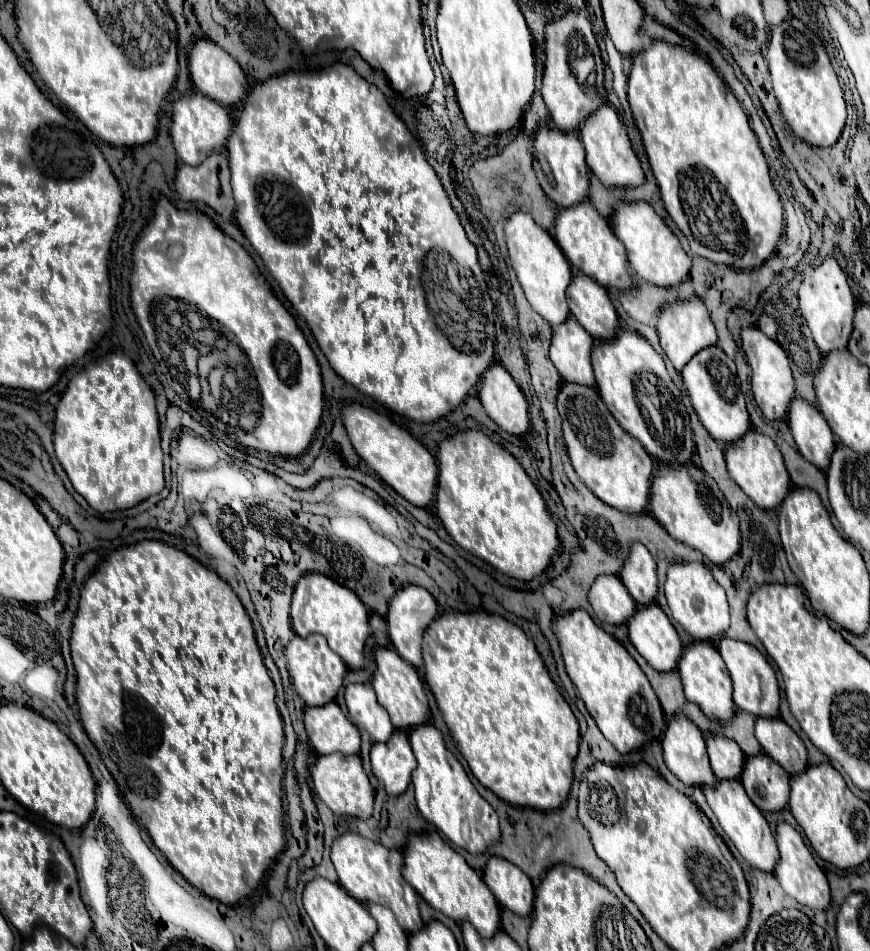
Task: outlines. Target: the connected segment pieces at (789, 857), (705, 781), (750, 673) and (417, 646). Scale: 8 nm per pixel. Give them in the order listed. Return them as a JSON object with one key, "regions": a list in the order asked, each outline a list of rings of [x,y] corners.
{"regions":[[[[781,822],[777,826],[777,834],[775,834],[775,842],[777,842],[777,848],[779,848],[779,860],[775,864],[775,878],[779,880],[781,888],[791,896],[795,898],[799,904],[803,906],[809,906],[813,910],[825,910],[831,902],[831,896],[829,896],[829,884],[827,884],[827,876],[823,874],[823,870],[819,868],[819,864],[815,862],[809,846],[805,844],[803,836],[787,822]]],[[[669,718],[661,746],[667,768],[681,782],[715,786],[717,778],[709,766],[703,732],[693,722],[687,722],[687,718]]],[[[721,638],[719,652],[721,652],[721,656],[727,664],[727,670],[731,674],[731,680],[733,680],[735,706],[753,716],[763,716],[763,718],[779,716],[779,686],[777,686],[775,670],[765,660],[765,656],[757,648],[737,642],[737,640],[729,640],[729,638]]],[[[407,584],[401,590],[395,592],[395,596],[389,600],[389,612],[387,612],[387,628],[389,628],[389,638],[395,650],[403,660],[407,660],[411,666],[421,666],[421,632],[429,626],[429,622],[437,616],[437,602],[431,596],[429,590],[423,586]]]]}

